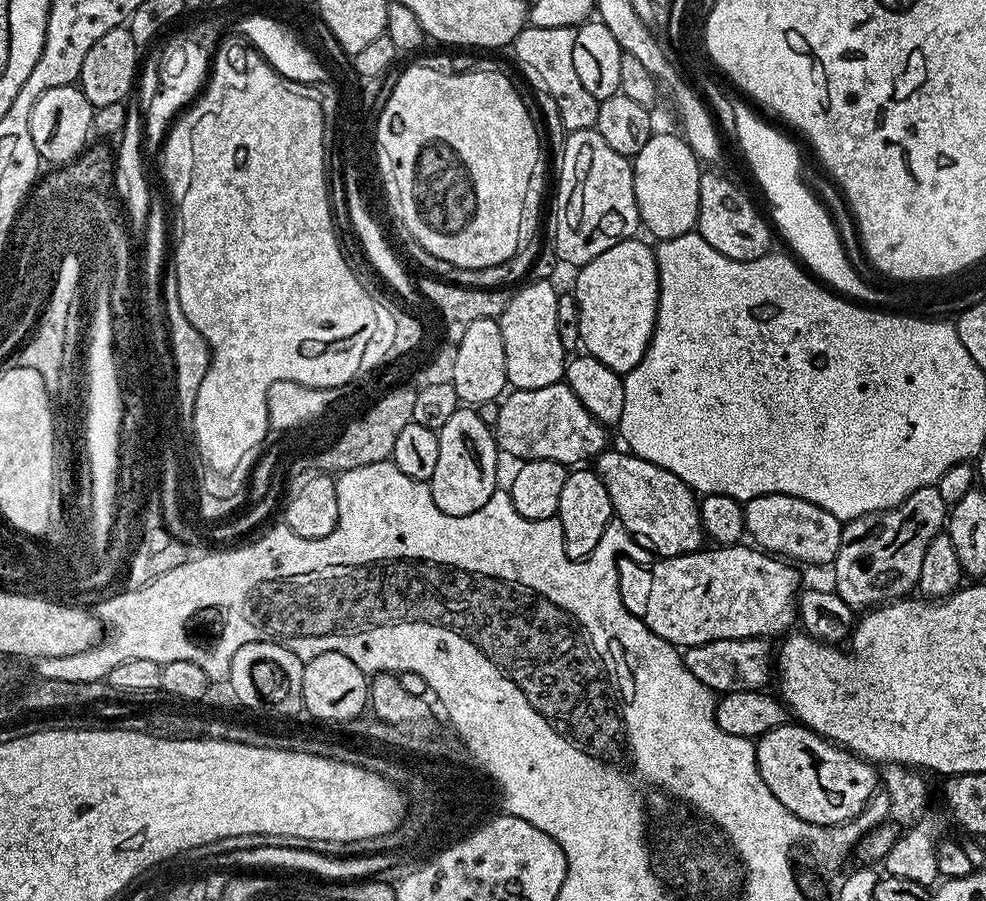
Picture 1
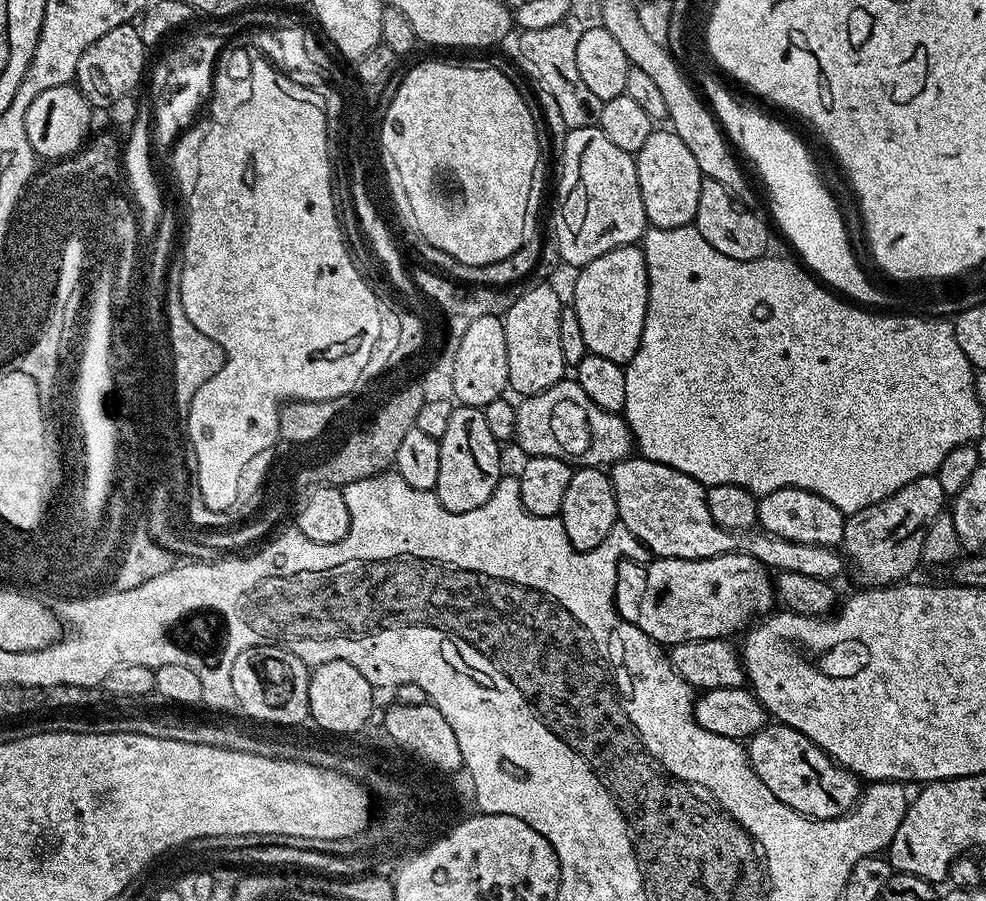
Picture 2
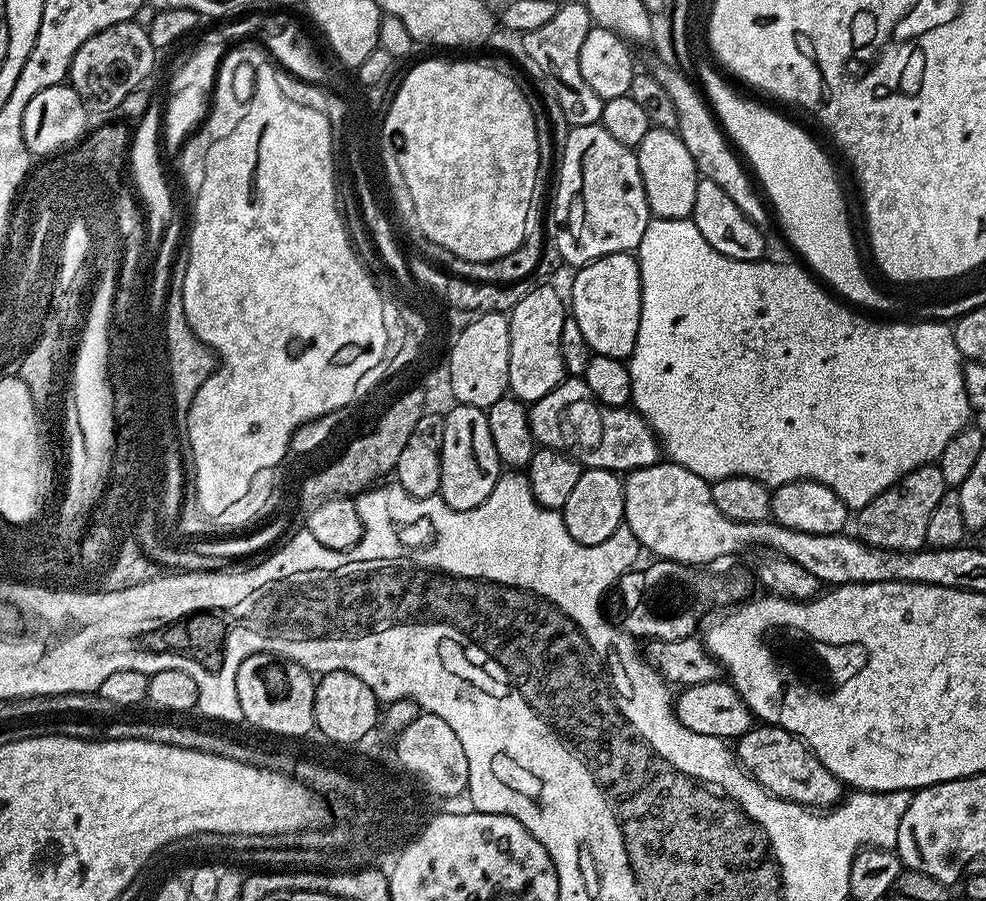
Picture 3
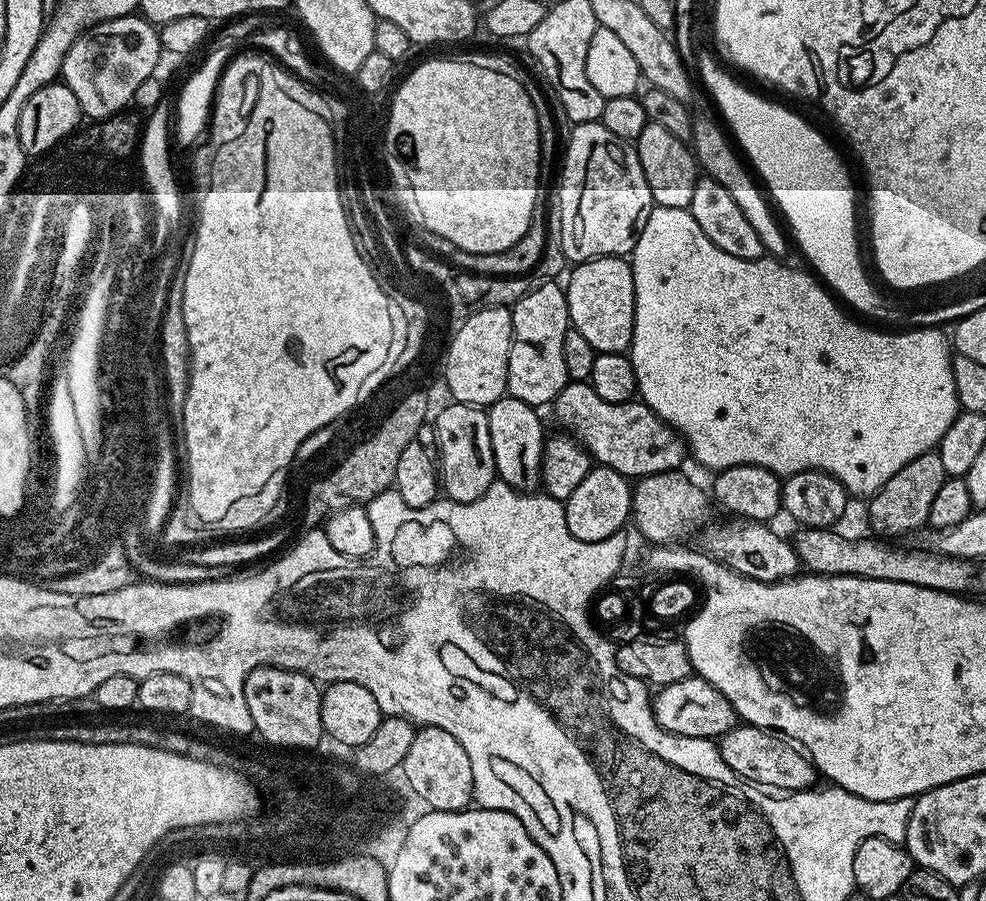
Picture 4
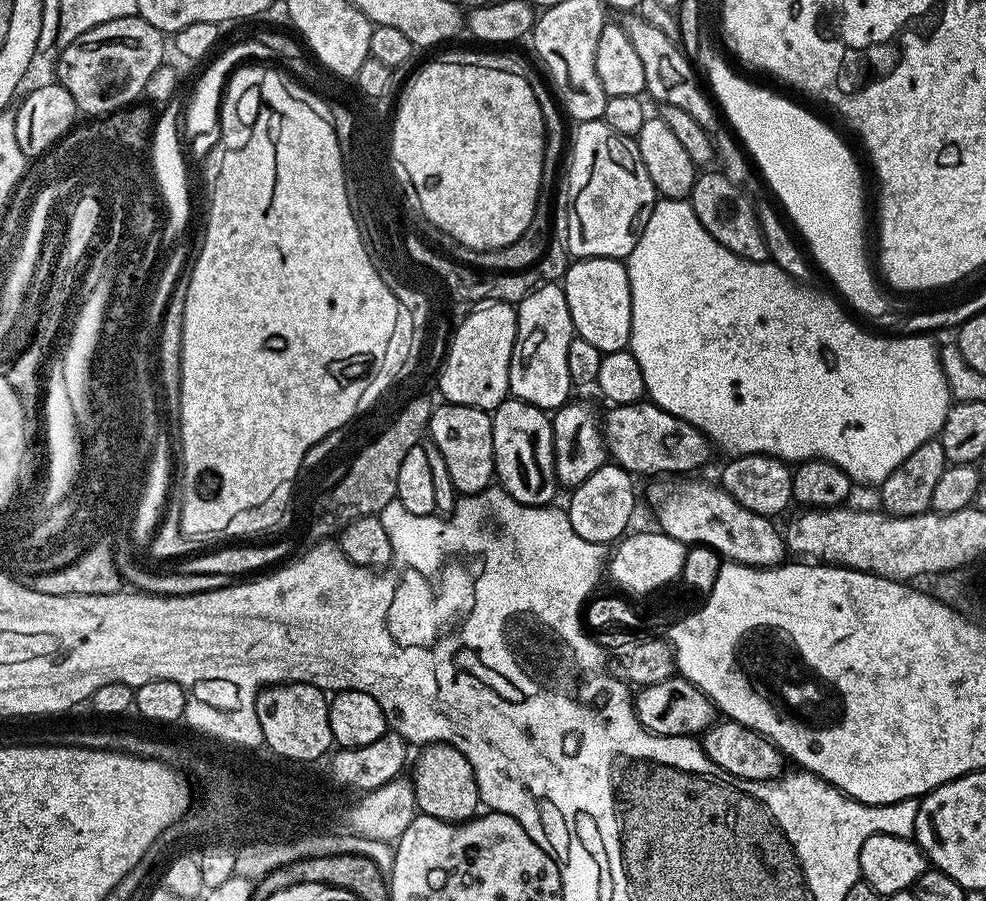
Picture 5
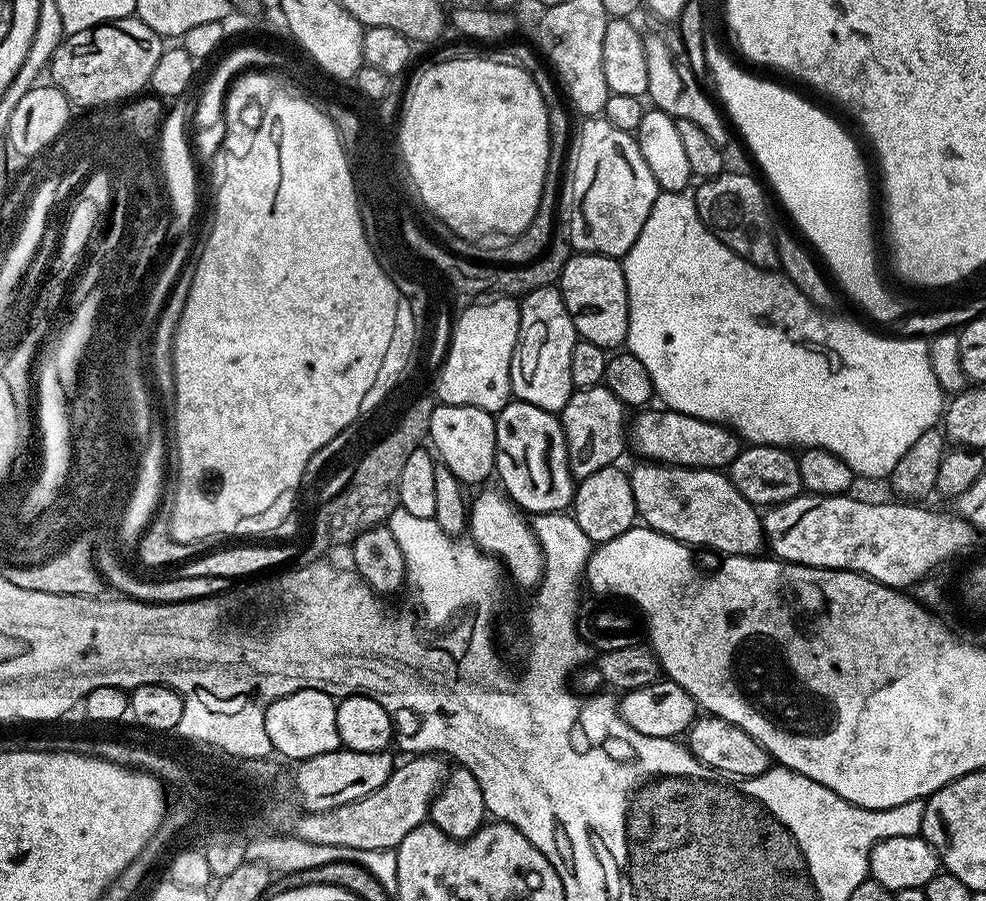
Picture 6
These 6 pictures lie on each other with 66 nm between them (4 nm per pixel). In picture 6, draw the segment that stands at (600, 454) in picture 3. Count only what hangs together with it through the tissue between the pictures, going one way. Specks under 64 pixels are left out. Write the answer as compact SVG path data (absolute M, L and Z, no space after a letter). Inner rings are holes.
M640 410L631 417L630 427L626 432L626 440L637 452L639 459L654 464L673 464L679 468L715 468L717 470L727 469L729 464L739 454L742 444L729 429L719 425L706 422L702 418L694 418L690 414L682 414L671 410L659 410L660 412L648 412L652 410Z

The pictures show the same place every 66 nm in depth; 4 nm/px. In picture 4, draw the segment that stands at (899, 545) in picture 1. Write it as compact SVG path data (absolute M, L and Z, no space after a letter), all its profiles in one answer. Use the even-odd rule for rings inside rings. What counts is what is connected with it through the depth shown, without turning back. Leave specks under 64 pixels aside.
M936 450L914 458L914 462L906 462L894 478L890 478L867 501L868 520L876 532L884 536L896 536L899 532L916 532L928 523L930 506L937 497L938 490L949 478L946 469Z

